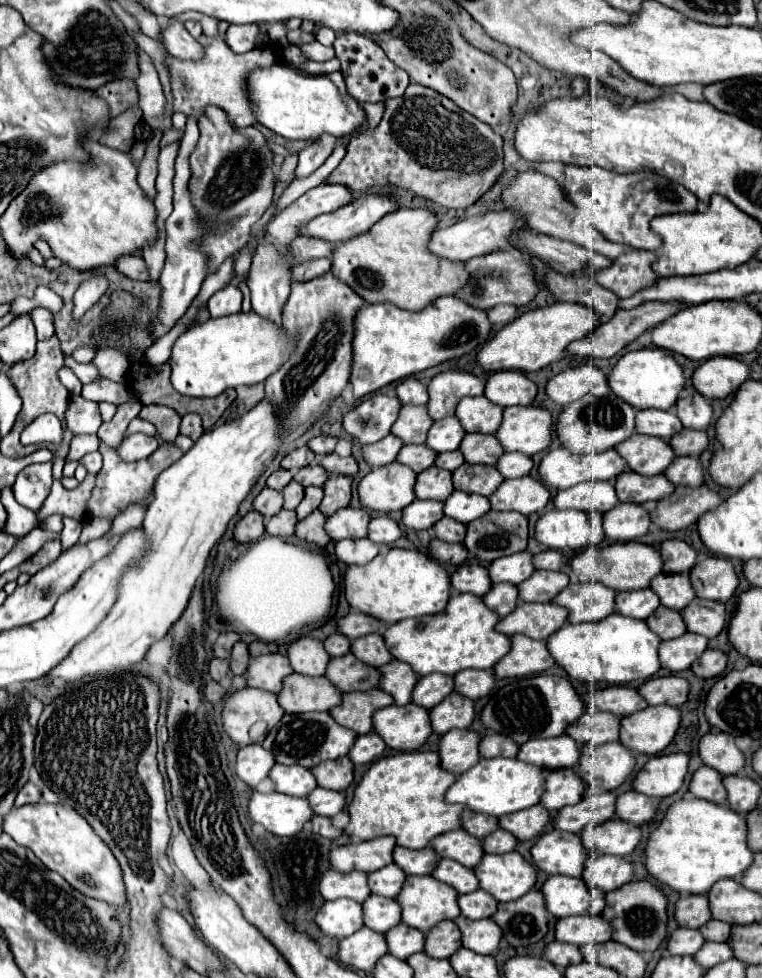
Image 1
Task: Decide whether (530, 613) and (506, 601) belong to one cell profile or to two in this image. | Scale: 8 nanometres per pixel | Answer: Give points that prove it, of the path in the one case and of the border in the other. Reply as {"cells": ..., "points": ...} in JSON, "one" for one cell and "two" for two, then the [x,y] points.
{"cells":"two","points":[[500,618],[505,618],[505,616],[514,612],[518,603],[520,603]]}

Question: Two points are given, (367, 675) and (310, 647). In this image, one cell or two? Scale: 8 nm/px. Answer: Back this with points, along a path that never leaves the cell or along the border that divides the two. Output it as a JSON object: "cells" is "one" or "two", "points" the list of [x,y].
{"cells":"two","points":[[325,675],[325,672],[327,671],[327,666],[330,664],[332,657]]}

